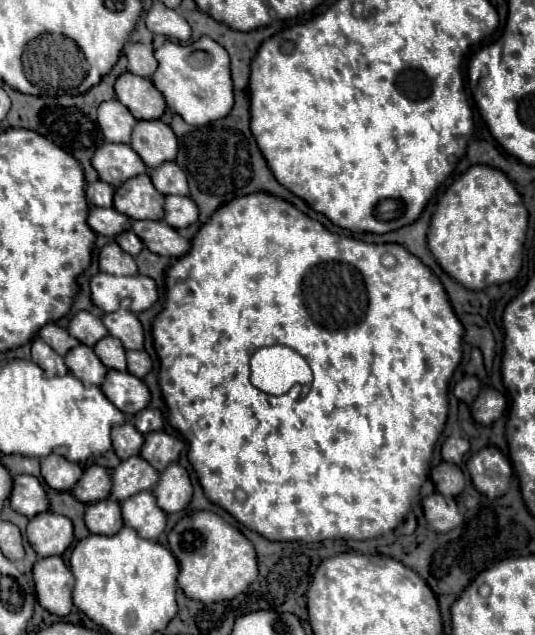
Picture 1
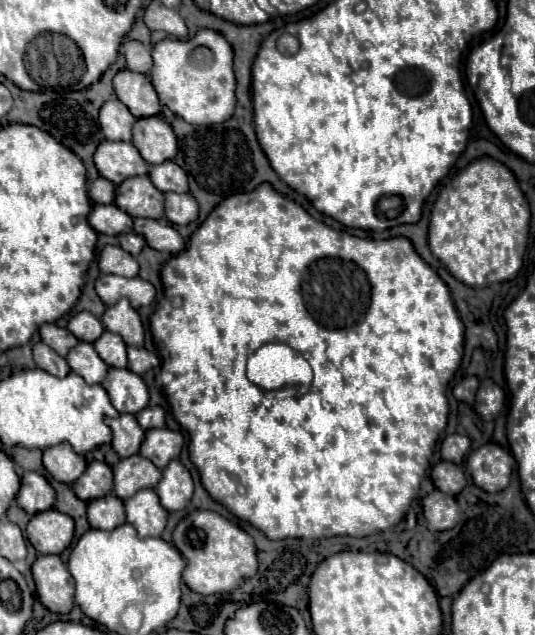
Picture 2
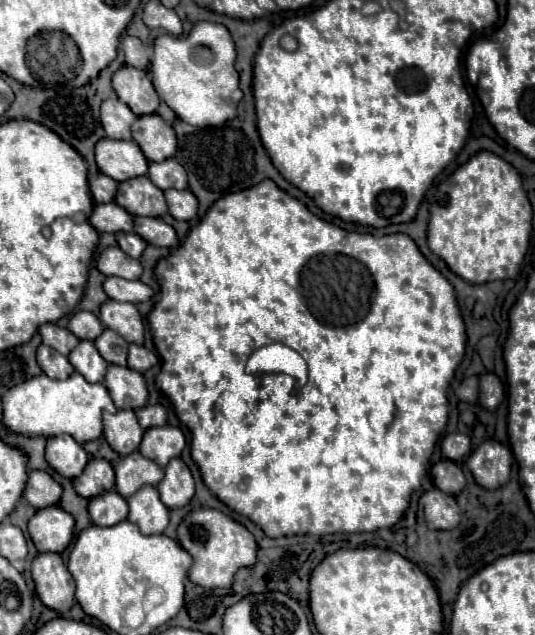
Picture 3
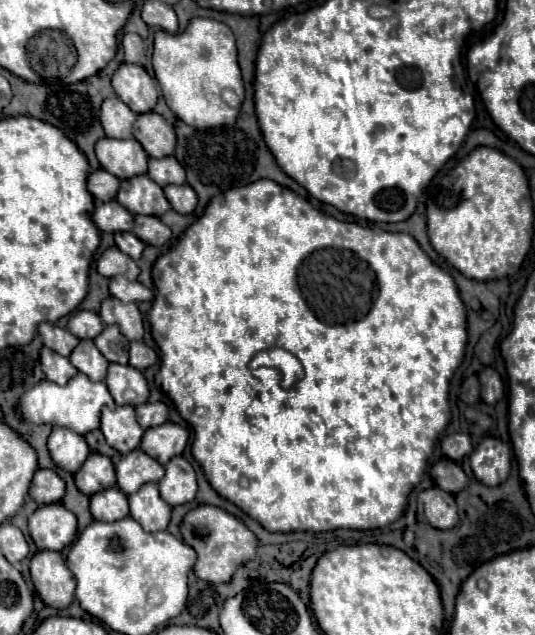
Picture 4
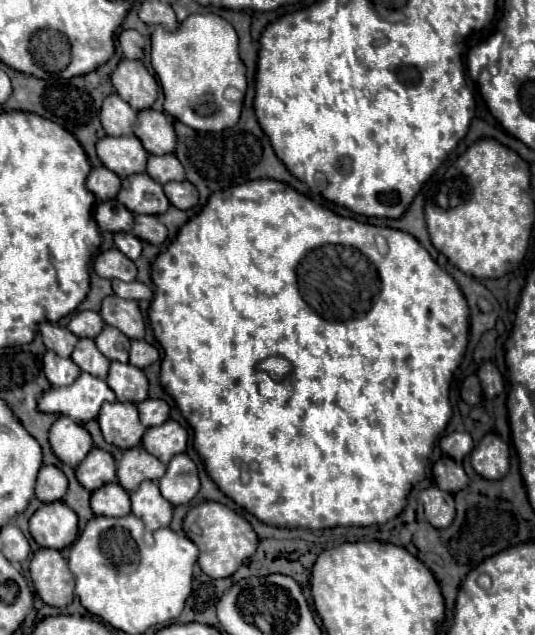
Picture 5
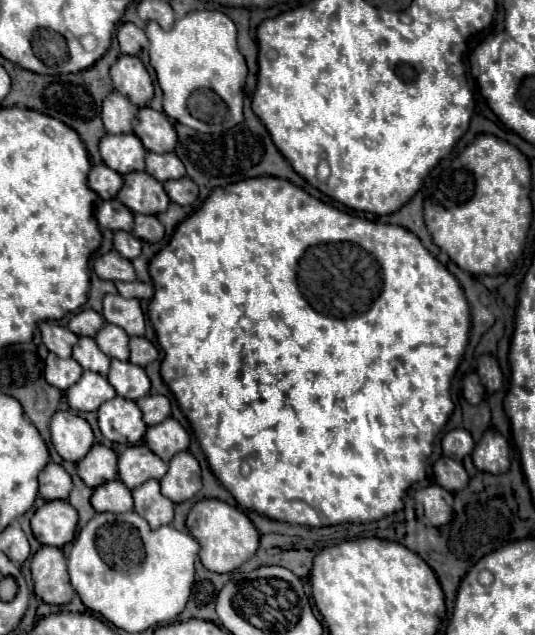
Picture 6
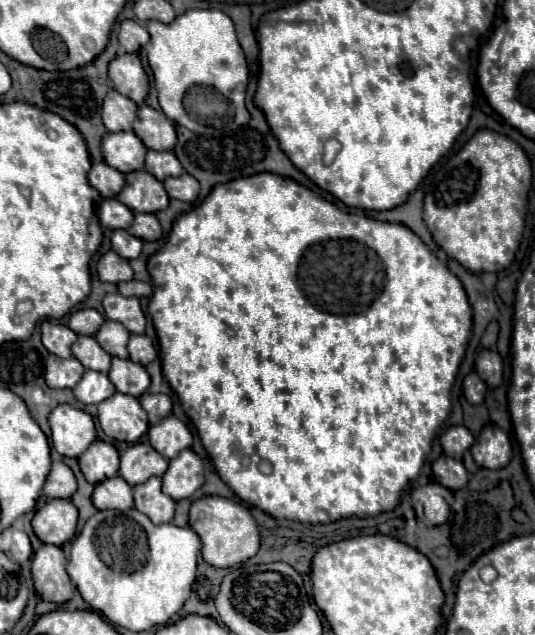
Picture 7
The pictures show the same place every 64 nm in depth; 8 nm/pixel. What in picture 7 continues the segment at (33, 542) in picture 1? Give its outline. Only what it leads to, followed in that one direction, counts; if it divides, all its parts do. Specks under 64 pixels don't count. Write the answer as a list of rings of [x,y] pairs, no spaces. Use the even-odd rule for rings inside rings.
[[[68,498],[48,500],[32,518],[32,528],[36,536],[54,546],[62,546],[76,532],[78,508]]]

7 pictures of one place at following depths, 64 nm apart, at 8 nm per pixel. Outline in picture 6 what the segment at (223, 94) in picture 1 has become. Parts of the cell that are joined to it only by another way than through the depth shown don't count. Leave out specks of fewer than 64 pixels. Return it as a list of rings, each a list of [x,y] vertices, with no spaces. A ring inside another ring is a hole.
[[[190,12],[170,30],[164,30],[158,22],[148,22],[146,34],[150,40],[150,66],[156,70],[156,78],[162,88],[162,106],[166,116],[198,132],[226,132],[244,122],[242,100],[248,68],[236,42],[236,26],[224,12]]]

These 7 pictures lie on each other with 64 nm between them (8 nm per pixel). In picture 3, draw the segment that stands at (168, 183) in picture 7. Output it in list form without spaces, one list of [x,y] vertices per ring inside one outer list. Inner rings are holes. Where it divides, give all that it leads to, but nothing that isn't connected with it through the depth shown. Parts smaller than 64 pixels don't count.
[[[186,188],[186,190],[166,190],[166,202],[168,202],[168,210],[174,218],[178,220],[192,220],[198,212],[198,200],[194,198],[194,194]]]

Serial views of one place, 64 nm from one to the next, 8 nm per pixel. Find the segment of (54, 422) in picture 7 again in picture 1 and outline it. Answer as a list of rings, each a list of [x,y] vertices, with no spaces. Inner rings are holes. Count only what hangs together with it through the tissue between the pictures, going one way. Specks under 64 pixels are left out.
[[[42,458],[42,476],[50,488],[56,490],[72,490],[72,486],[78,482],[82,476],[84,468],[78,466],[78,462],[66,462],[66,458]]]

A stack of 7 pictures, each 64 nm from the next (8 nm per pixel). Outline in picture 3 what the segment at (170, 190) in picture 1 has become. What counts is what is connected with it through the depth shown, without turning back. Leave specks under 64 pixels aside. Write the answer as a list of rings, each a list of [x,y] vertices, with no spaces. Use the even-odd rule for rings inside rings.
[[[166,158],[162,162],[150,162],[150,166],[148,166],[148,178],[160,190],[168,190],[168,188],[182,190],[182,188],[188,186],[186,170],[182,170],[182,166],[174,158]]]

